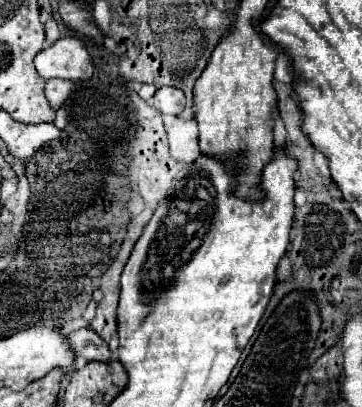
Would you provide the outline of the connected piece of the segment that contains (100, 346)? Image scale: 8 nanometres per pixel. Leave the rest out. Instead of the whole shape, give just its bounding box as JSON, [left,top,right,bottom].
[68,328,110,360]

